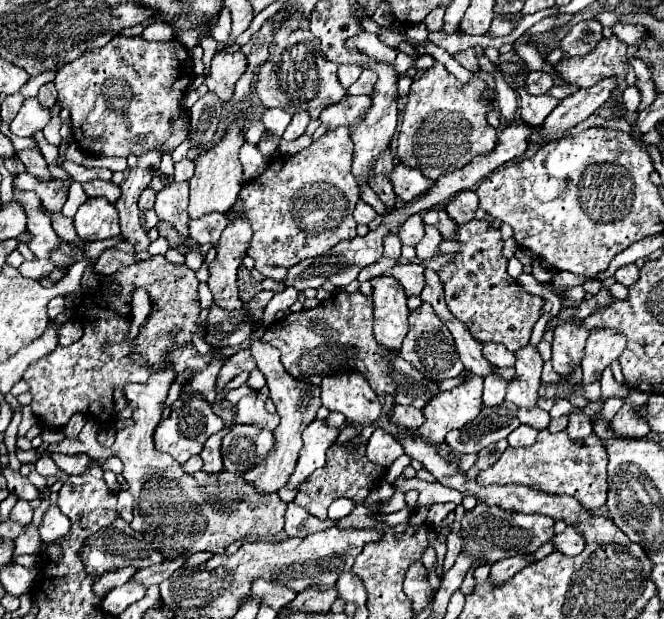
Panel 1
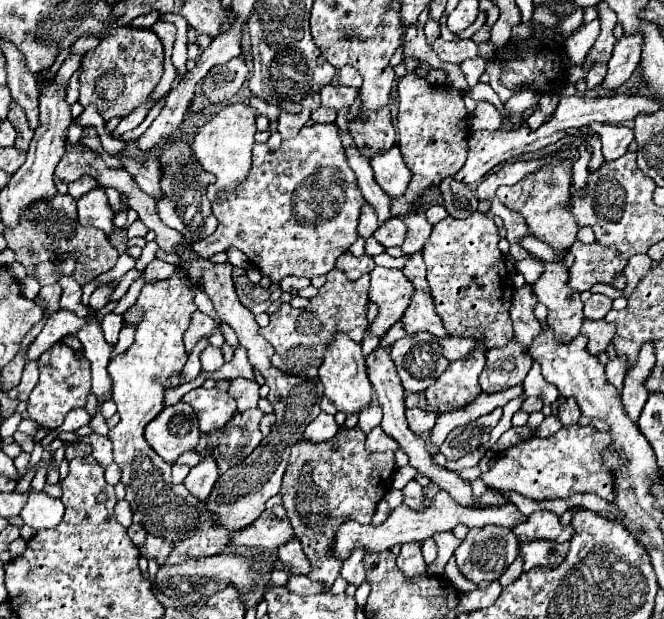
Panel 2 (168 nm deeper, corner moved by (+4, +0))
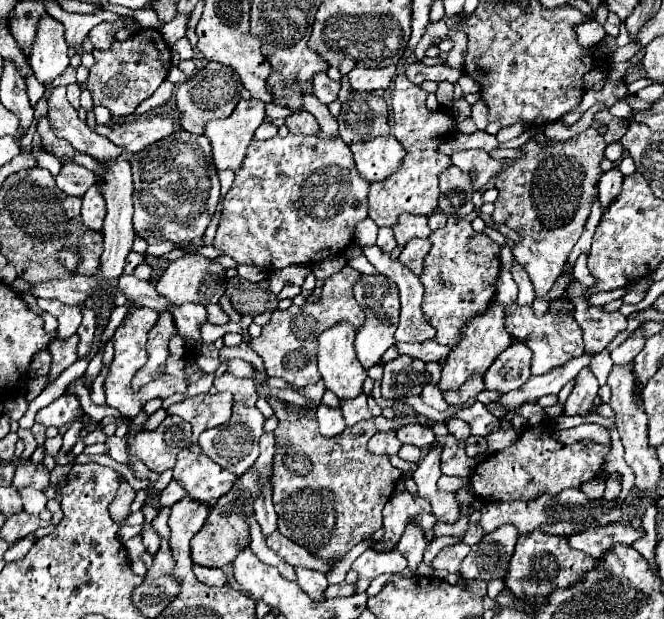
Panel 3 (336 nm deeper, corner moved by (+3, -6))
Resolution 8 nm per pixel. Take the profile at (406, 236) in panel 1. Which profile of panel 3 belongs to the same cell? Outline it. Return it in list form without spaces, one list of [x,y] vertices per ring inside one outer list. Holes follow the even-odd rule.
[[[379,228],[377,246],[379,246],[383,252],[391,252],[391,250],[397,246],[395,236],[393,236],[393,230],[391,230],[391,228]]]

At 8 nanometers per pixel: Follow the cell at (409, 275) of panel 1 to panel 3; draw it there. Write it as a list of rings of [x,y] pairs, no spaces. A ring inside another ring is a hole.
[[[363,274],[357,280],[357,284],[353,286],[353,294],[365,312],[365,324],[361,324],[361,328],[357,328],[355,350],[357,350],[357,356],[363,364],[363,368],[369,370],[371,366],[379,364],[383,354],[387,352],[387,348],[391,348],[395,344],[393,334],[397,330],[397,320],[399,320],[399,290],[397,290],[397,284],[393,284],[389,278],[385,278],[381,274],[375,274],[375,276]]]

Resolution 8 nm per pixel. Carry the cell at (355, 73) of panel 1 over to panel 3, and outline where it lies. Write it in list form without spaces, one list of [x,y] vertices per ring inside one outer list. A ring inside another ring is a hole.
[[[387,66],[387,68],[355,68],[349,72],[349,80],[351,80],[351,88],[357,92],[373,92],[379,88],[387,88],[395,76],[395,66]]]

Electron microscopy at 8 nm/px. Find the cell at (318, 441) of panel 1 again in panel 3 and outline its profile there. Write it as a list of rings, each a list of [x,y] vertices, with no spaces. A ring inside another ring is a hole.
[[[319,404],[317,408],[317,422],[319,422],[319,432],[323,436],[337,436],[347,426],[339,408],[327,408],[323,404]]]

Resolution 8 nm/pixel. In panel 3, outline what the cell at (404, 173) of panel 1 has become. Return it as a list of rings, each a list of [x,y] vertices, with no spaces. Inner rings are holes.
[[[393,134],[375,136],[365,142],[351,144],[351,152],[353,152],[357,172],[367,182],[385,180],[389,172],[395,172],[401,166],[401,160],[405,156],[403,146]]]

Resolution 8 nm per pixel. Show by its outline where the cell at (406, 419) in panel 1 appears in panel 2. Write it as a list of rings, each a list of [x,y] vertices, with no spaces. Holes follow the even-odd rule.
[[[408,408],[406,410],[406,420],[408,420],[408,426],[412,426],[412,430],[416,434],[424,434],[424,432],[432,430],[432,426],[436,422],[436,414],[426,412],[422,408]]]

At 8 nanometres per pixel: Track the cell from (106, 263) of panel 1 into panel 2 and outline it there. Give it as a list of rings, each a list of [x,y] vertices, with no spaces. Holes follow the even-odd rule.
[[[56,194],[52,202],[36,204],[32,210],[28,210],[28,214],[24,214],[24,218],[20,218],[20,226],[4,230],[4,238],[8,242],[8,248],[16,252],[16,262],[24,264],[28,274],[36,274],[40,286],[56,282],[56,266],[52,266],[52,254],[64,254],[64,252],[78,254],[78,266],[74,278],[82,286],[94,280],[98,274],[114,268],[118,260],[118,250],[110,244],[108,236],[102,230],[80,226],[76,216],[76,200],[68,194],[66,196]]]

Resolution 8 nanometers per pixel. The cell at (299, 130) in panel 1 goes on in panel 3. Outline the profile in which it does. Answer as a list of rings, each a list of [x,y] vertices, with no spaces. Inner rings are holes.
[[[299,112],[293,114],[285,120],[285,126],[289,128],[291,134],[307,134],[307,136],[315,136],[319,132],[319,124],[315,120],[315,116],[309,116],[309,112]]]

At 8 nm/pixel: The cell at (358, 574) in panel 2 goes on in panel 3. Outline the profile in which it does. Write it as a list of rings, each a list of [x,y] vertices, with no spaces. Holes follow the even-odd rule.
[[[369,548],[353,562],[353,570],[359,574],[359,578],[369,578],[369,580],[381,574],[399,574],[405,568],[407,568],[407,558],[397,550],[375,552]]]

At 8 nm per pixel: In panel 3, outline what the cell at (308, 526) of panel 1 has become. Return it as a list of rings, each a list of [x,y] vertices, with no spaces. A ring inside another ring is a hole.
[[[295,568],[297,572],[297,584],[301,590],[313,598],[313,600],[325,600],[325,590],[327,590],[327,578],[321,572],[313,572],[307,568]]]

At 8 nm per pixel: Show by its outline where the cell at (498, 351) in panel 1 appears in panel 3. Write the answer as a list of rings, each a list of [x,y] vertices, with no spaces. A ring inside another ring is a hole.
[[[435,340],[429,342],[421,342],[421,344],[405,344],[405,342],[395,342],[395,348],[399,354],[411,356],[411,358],[419,358],[423,362],[439,362],[441,358],[445,358],[451,348],[449,346],[441,346]]]

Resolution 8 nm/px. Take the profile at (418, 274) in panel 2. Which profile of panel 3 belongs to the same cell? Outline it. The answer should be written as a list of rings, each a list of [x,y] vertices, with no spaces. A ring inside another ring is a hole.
[[[413,238],[405,244],[401,256],[399,256],[399,262],[405,264],[413,274],[421,274],[421,268],[423,268],[423,260],[425,256],[429,254],[431,250],[431,240],[429,238]]]

